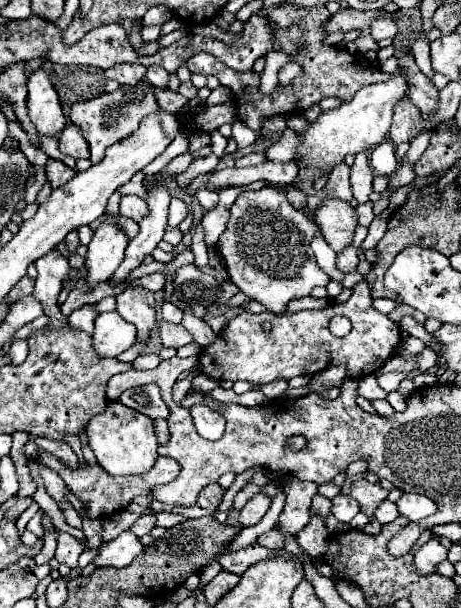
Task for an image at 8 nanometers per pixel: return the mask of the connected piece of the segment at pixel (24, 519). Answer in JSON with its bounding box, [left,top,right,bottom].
[17,502,39,534]

